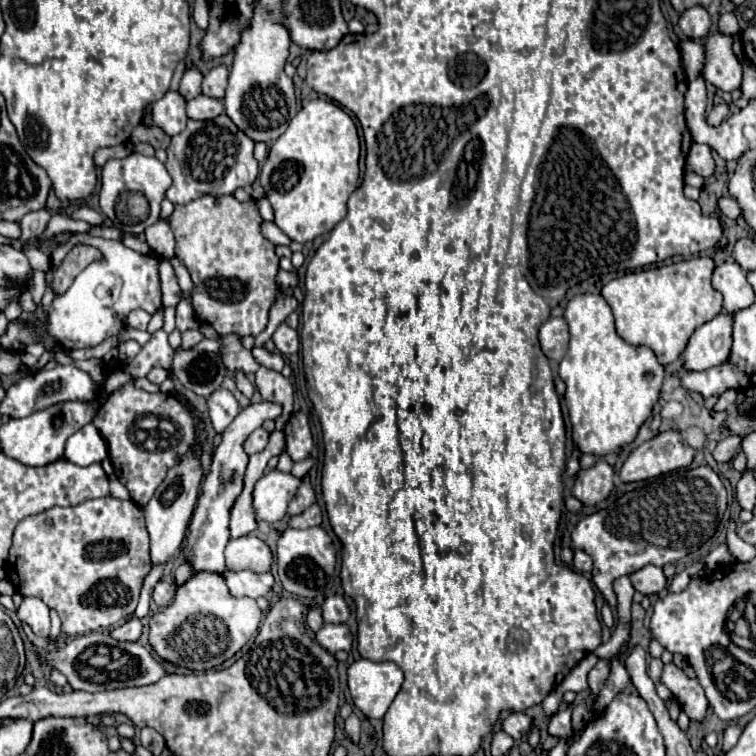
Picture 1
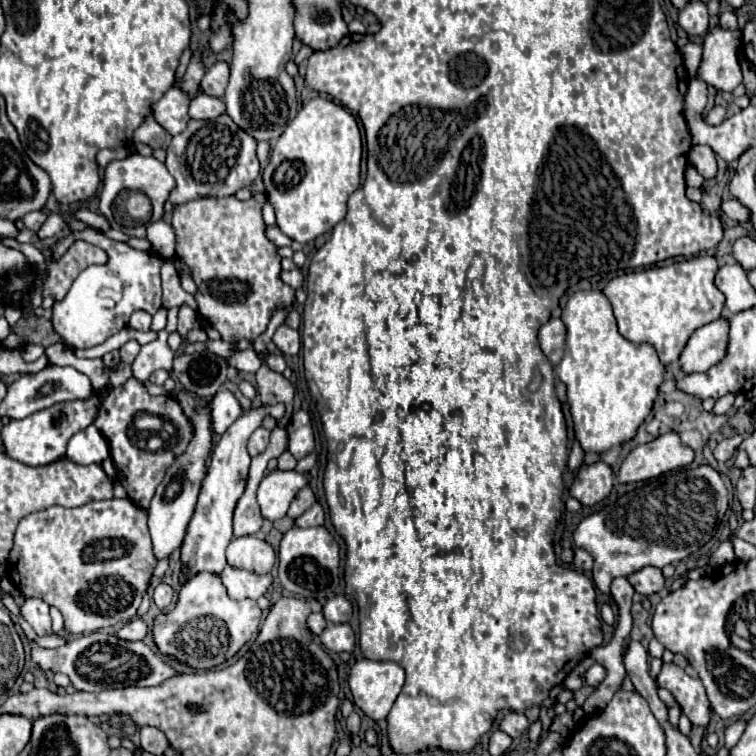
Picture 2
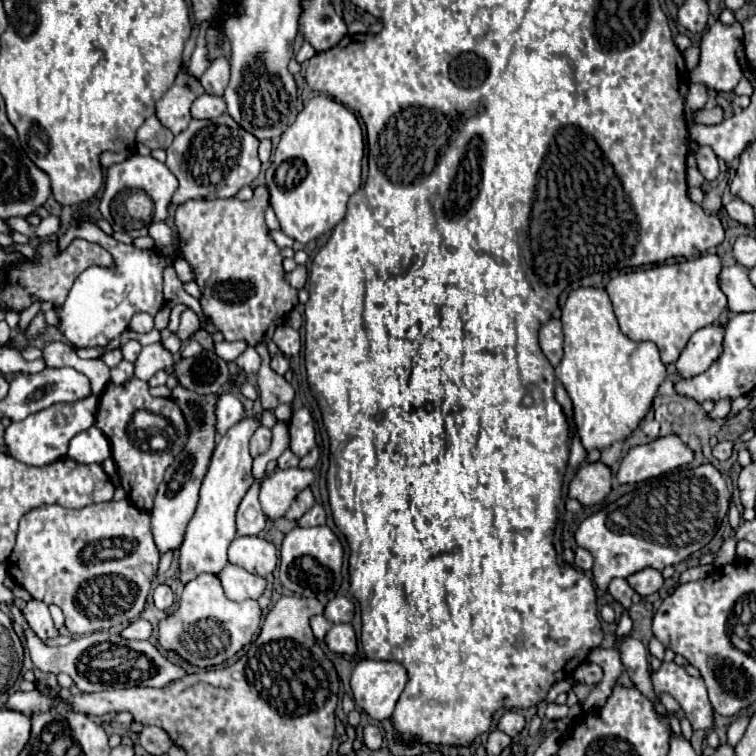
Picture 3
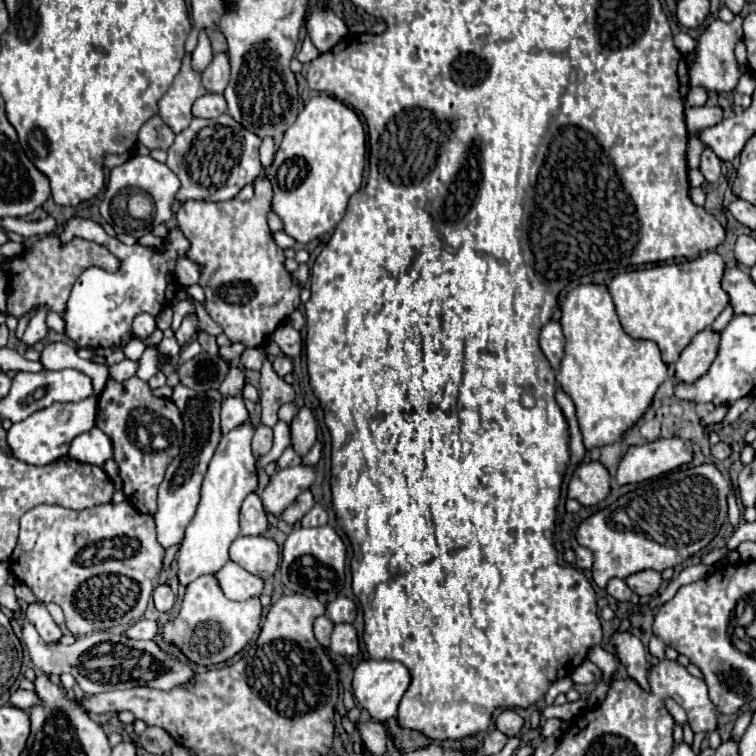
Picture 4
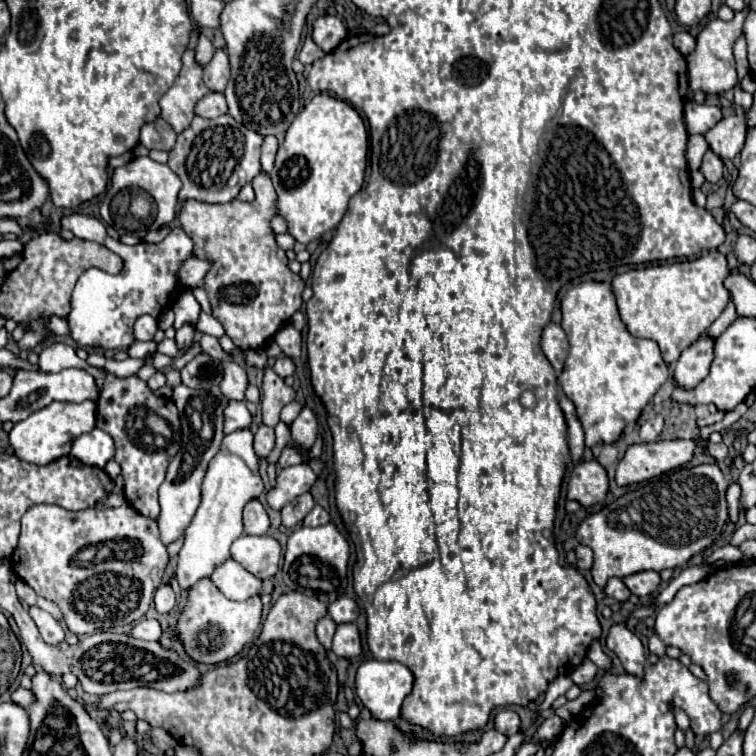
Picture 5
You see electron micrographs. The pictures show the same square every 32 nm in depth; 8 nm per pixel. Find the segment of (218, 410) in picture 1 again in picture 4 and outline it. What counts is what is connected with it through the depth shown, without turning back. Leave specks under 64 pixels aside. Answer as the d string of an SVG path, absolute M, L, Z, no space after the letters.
M224 396L220 402L220 430L222 430L222 434L236 428L236 424L244 424L244 420L248 420L248 412L244 408L242 398Z

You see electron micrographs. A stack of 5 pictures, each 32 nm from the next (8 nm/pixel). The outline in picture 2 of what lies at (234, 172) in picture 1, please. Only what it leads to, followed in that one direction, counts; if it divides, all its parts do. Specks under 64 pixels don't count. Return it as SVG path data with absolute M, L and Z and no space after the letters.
M228 114L218 116L218 120L190 120L188 128L172 138L166 154L166 168L176 180L168 198L172 204L186 204L196 196L232 196L260 174L256 140L240 130Z

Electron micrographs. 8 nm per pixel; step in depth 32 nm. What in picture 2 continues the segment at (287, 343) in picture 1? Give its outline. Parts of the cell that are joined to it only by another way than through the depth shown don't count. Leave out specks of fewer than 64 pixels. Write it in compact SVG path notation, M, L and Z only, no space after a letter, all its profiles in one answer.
M282 324L282 326L276 330L272 342L278 346L278 350L280 350L284 356L294 356L294 354L300 352L300 334L298 334L298 330L292 330L292 328L286 326L286 324Z

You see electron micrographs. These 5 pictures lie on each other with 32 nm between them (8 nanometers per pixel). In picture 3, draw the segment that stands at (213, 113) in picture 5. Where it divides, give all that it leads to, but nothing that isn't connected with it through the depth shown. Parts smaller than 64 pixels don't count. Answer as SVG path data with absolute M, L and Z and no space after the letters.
M202 94L192 102L190 114L192 118L216 118L220 114L226 112L226 104L220 96L212 96L212 94Z

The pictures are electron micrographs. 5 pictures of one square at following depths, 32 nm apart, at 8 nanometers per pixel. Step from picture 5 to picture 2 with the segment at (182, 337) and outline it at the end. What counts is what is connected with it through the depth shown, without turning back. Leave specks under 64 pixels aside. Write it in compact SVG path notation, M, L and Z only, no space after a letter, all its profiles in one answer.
M182 304L178 310L178 332L180 332L180 336L186 336L186 332L194 330L194 328L200 328L200 320L198 320L196 310Z

